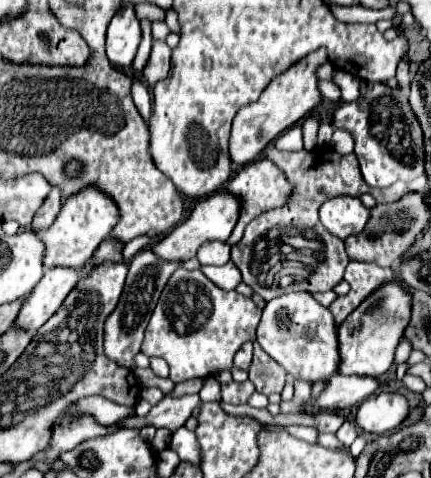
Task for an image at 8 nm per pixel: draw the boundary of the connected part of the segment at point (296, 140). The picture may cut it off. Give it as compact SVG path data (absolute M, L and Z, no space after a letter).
M294 126L294 128L286 130L284 134L280 134L274 144L280 150L302 150L302 130L300 130L300 126Z

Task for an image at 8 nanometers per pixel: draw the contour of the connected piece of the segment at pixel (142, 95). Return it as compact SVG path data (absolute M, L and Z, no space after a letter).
M134 82L132 98L134 98L134 104L136 104L140 116L144 120L148 120L150 118L150 112L152 112L152 102L150 102L150 92L148 92L148 88L142 82Z

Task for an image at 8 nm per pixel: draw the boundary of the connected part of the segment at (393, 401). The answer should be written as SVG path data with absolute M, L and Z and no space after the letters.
M378 392L356 410L356 424L368 434L386 434L398 428L408 416L408 402L402 394Z

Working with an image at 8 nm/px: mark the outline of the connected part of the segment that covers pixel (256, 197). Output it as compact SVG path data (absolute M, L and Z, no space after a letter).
M256 160L256 162L246 164L246 166L226 184L224 190L230 192L232 196L236 196L236 198L240 200L240 218L238 218L238 222L236 222L236 226L234 226L232 234L230 234L230 238L226 240L226 244L230 244L230 246L234 246L234 244L242 238L242 232L244 232L246 224L248 224L252 218L260 216L260 214L266 212L266 210L272 210L272 208L278 208L280 204L284 204L284 200L288 198L288 192L290 192L288 180L284 180L284 172L280 172L280 168L276 168L270 160Z

